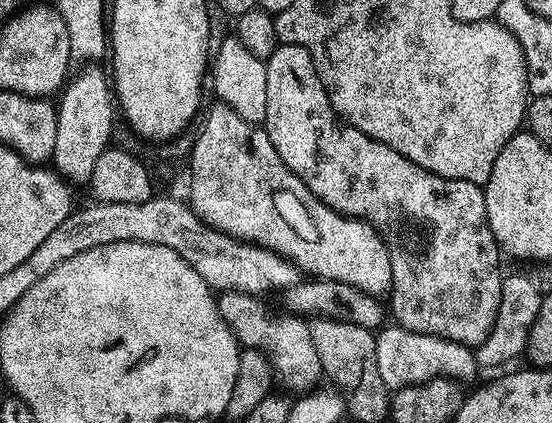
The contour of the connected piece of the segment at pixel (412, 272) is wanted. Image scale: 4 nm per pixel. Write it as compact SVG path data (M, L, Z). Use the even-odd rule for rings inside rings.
M278 43L264 63L267 74L265 132L282 162L305 183L305 189L315 194L317 200L343 216L364 218L380 233L391 263L392 319L394 316L400 327L412 332L431 334L470 346L481 344L487 334L491 334L491 326L495 326L503 279L503 272L497 269L503 253L489 229L484 187L470 180L437 175L346 124L329 104L311 54L303 46ZM397 182L401 182L401 200L388 200L390 186Z

